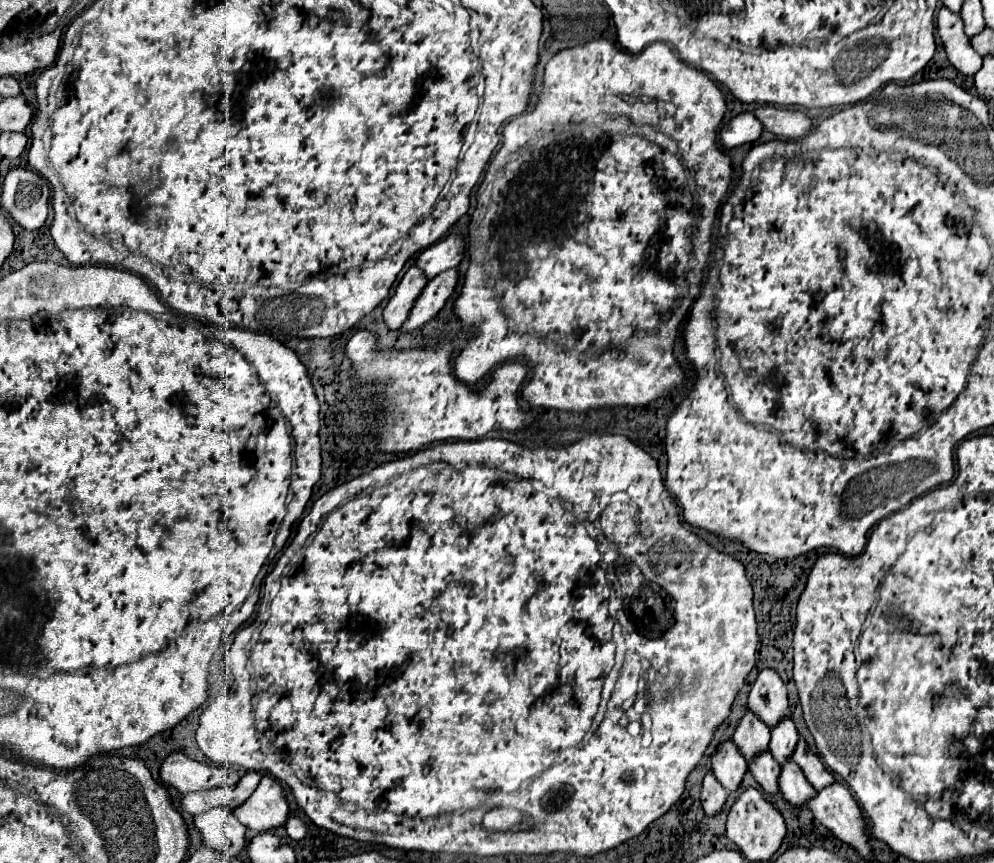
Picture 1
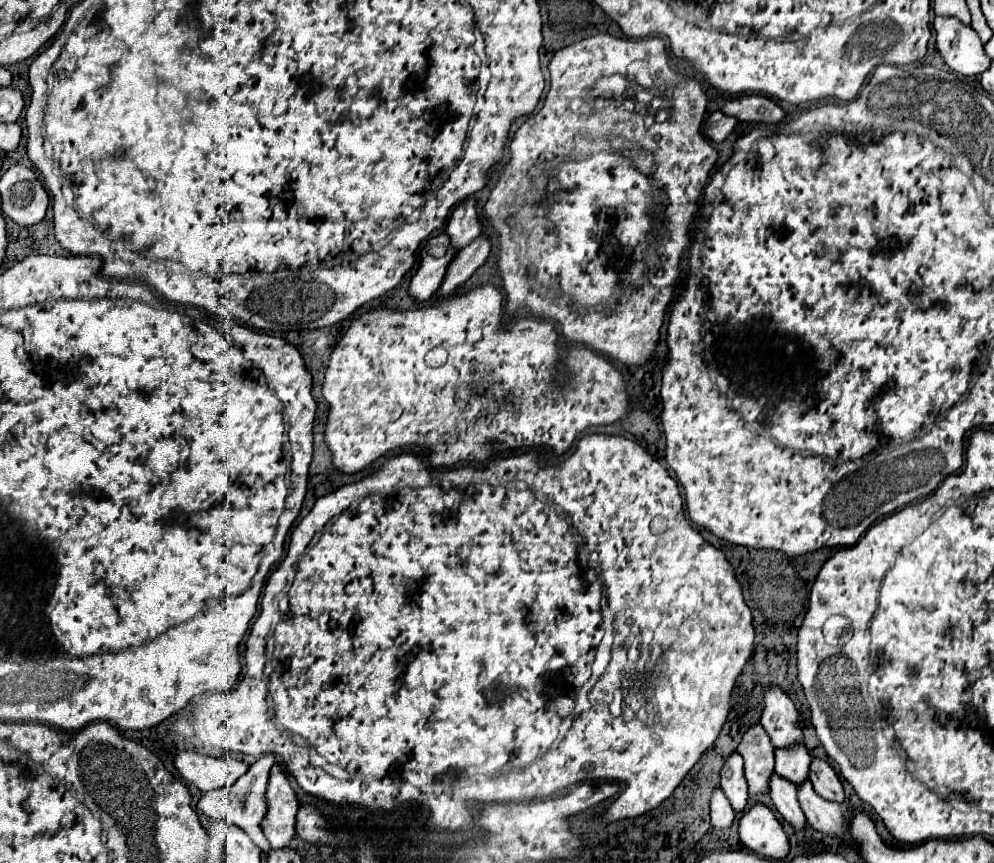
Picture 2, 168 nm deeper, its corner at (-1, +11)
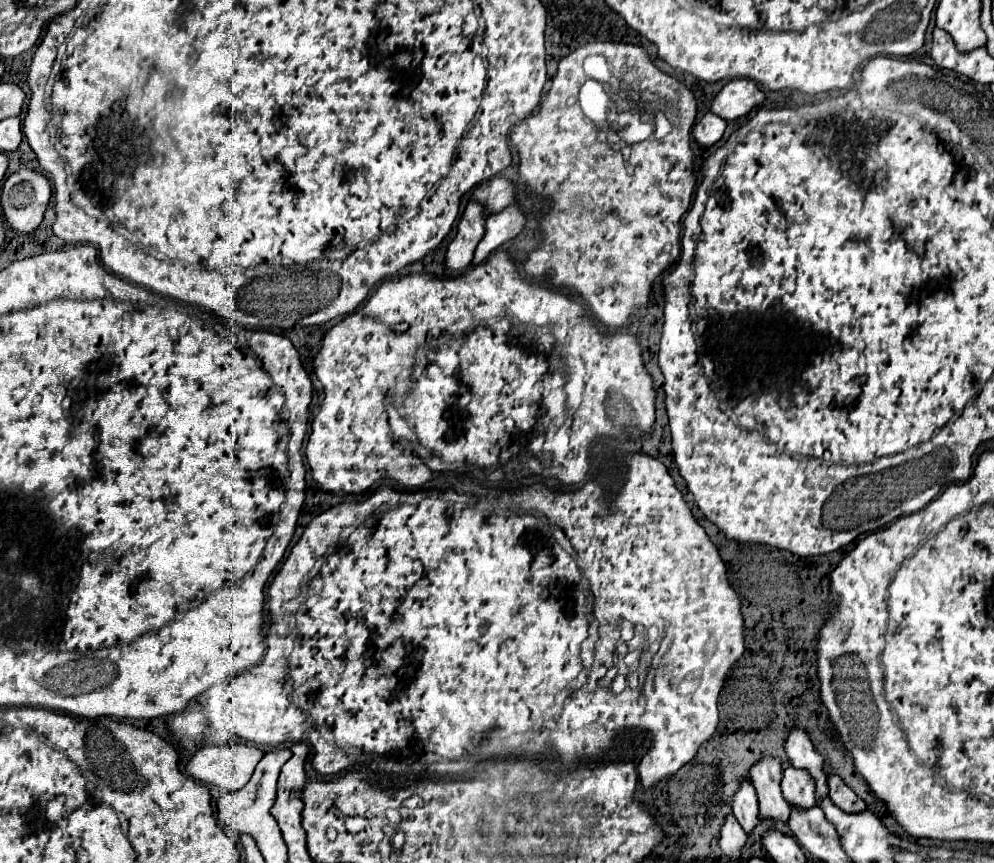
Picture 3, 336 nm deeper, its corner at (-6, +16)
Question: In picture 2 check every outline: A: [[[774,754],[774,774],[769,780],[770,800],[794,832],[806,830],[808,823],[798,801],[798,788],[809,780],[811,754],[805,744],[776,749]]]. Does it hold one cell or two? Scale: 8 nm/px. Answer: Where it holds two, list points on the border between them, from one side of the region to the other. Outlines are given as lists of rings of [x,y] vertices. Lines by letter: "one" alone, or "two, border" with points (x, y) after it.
A: two, border (774, 774), (776, 773), (786, 780), (790, 780), (797, 788)

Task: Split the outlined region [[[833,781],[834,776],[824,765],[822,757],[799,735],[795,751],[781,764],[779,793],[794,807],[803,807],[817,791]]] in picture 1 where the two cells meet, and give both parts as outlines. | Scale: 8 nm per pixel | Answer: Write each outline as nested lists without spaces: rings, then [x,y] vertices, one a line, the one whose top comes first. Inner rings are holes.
[[[799,735],[795,751],[790,758],[794,759],[794,763],[801,768],[801,772],[804,772],[808,783],[816,791],[823,790],[835,781],[831,771],[824,765],[822,757],[817,751],[811,750],[810,745],[806,743],[802,735]]]
[[[789,758],[781,764],[779,793],[783,794],[783,798],[789,804],[803,807],[809,798],[816,795],[816,792],[815,788],[808,783],[804,772],[801,772],[801,768],[794,763],[794,759]]]

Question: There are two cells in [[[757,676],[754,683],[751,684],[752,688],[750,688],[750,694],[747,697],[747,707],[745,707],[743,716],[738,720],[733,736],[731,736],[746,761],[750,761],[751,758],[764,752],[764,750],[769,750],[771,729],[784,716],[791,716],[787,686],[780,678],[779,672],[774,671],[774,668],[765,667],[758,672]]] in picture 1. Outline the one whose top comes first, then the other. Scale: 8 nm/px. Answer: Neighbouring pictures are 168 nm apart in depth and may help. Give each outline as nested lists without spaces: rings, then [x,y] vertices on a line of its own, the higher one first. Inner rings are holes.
[[[771,667],[762,668],[757,676],[751,684],[747,707],[772,729],[784,716],[791,716],[787,686]]]
[[[745,707],[743,716],[738,720],[731,739],[734,739],[745,760],[750,761],[760,752],[769,750],[770,731],[770,727],[760,720],[755,712]]]

